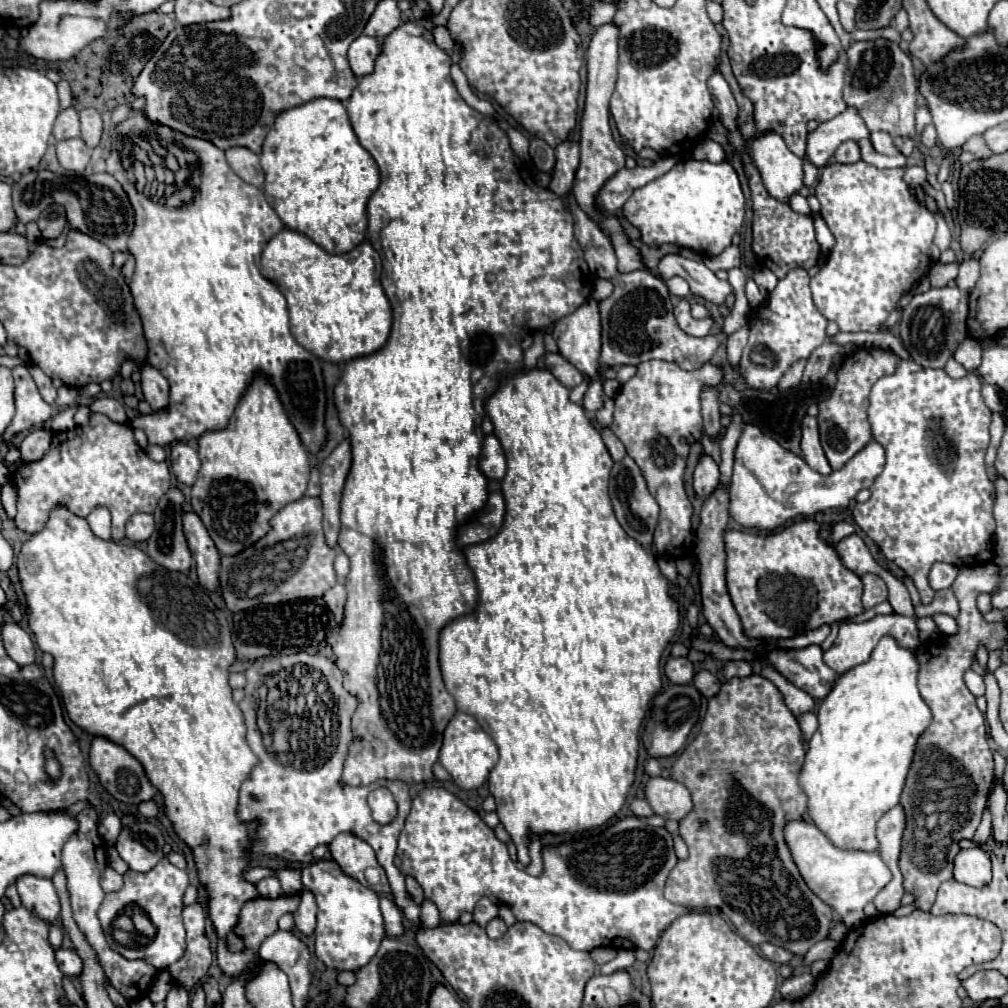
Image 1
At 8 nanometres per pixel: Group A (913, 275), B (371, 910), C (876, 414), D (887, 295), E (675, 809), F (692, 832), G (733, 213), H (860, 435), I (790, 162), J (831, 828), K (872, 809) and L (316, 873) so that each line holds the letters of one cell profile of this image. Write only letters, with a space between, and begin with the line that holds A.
A D
B L
C
E
F
G
H
I
J K

